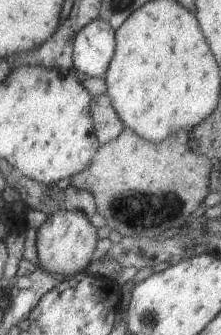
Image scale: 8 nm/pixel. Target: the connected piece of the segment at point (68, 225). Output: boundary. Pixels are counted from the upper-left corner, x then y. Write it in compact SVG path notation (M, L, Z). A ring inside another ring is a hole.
M55 211L48 215L46 221L36 228L36 252L38 268L51 275L69 278L75 273L83 272L95 258L96 241L95 224L89 221L81 211Z

